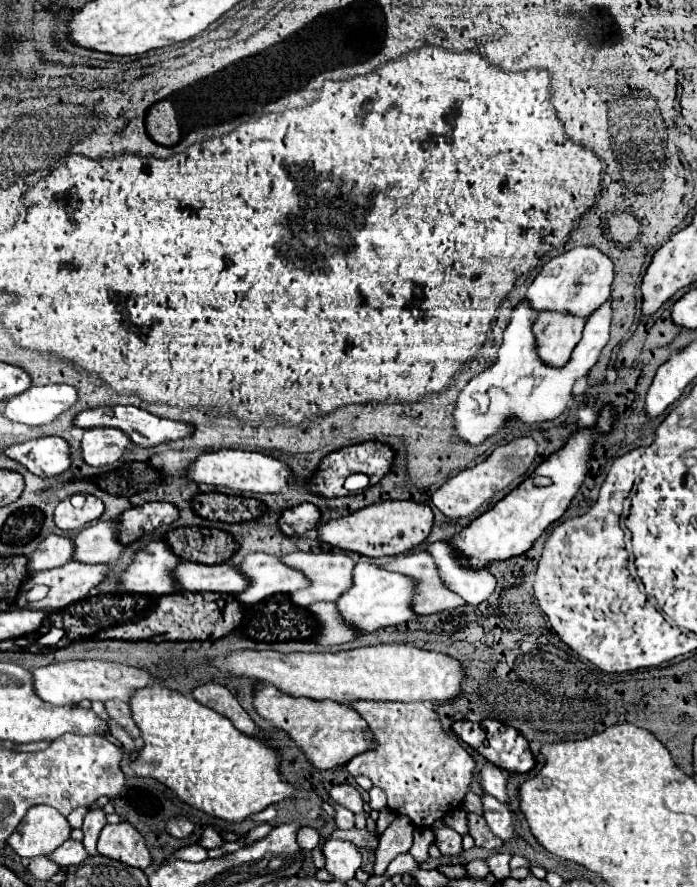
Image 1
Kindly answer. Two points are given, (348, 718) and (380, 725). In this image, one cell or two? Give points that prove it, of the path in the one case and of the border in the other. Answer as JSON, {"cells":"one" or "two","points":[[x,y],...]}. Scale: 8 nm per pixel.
{"cells":"two","points":[[346,766],[346,762],[349,762],[358,754],[374,749],[376,744],[373,732],[367,721],[350,706]]}

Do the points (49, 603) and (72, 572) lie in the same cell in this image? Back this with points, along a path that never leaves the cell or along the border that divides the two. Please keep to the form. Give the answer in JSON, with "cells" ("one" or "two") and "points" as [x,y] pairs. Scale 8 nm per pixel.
{"cells":"one","points":[[62,589]]}

